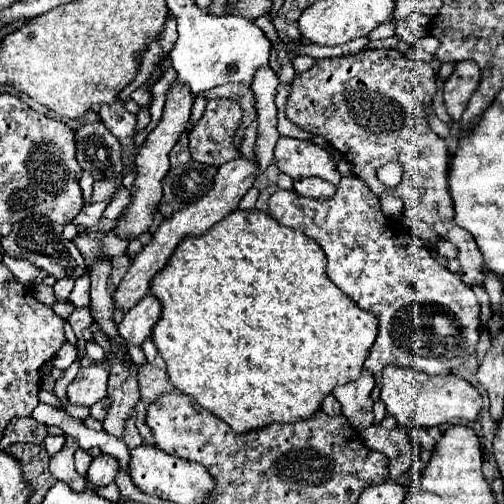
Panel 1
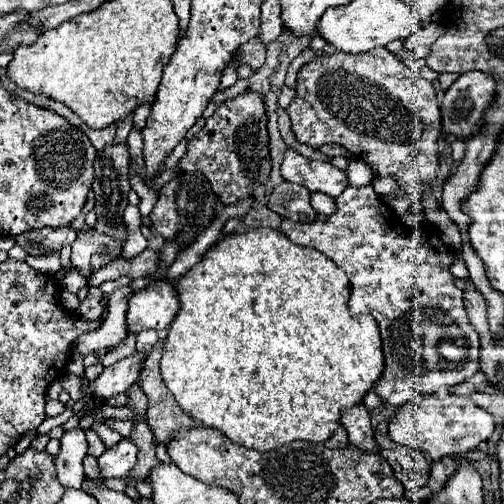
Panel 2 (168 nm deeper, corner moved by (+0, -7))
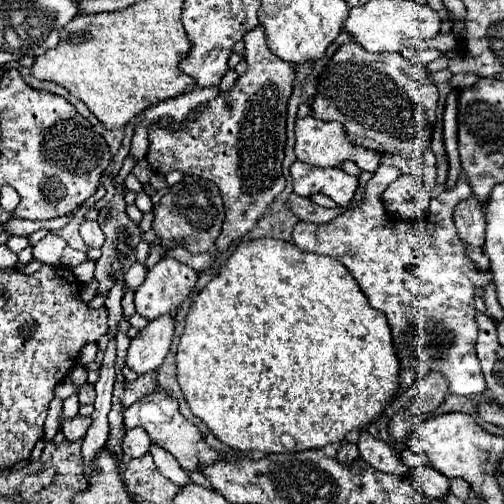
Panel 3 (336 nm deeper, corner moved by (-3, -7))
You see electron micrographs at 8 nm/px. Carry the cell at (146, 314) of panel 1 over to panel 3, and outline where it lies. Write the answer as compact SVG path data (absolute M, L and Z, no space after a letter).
M163 256L147 270L145 282L135 292L135 306L141 316L155 320L161 314L175 314L181 302L191 294L197 282L197 272L171 256Z

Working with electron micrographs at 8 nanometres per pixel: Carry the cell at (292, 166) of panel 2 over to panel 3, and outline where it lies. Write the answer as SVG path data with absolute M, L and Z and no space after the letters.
M299 160L291 166L291 176L295 194L311 196L315 192L321 192L335 200L337 206L347 206L359 186L355 176L349 176L339 168L317 168Z

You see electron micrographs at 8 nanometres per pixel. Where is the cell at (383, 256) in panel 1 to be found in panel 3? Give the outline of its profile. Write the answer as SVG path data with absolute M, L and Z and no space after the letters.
M381 164L365 184L363 200L345 214L325 224L299 222L293 230L295 246L303 252L329 256L353 274L371 308L387 316L393 344L399 352L443 372L451 392L461 396L481 394L487 384L475 356L479 332L475 322L475 294L483 284L489 284L493 276L491 272L481 272L467 256L453 222L455 206L467 200L471 190L461 174L457 188L431 200L427 218L397 222L397 218L385 210L379 196L399 174L397 168Z

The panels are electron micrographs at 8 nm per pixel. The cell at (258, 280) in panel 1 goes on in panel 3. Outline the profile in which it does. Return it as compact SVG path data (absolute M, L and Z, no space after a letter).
M259 238L251 242L241 242L221 272L193 298L191 310L185 320L185 330L179 340L177 350L177 380L189 402L191 412L201 418L207 428L221 440L225 446L241 452L263 452L263 454L277 454L285 452L301 452L323 448L327 444L343 442L351 430L359 430L365 424L371 424L379 418L385 408L399 396L399 358L393 348L391 328L387 318L381 312L375 312L361 288L355 284L355 278L343 268L337 260L331 260L321 254L301 252L295 244L273 240L273 238Z

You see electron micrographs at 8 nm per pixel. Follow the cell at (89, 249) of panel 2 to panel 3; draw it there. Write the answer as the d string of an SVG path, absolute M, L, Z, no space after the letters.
M83 220L83 224L81 224L79 230L81 230L81 236L83 236L83 240L85 240L85 244L89 248L101 248L101 244L103 244L103 232L101 232L97 220Z

